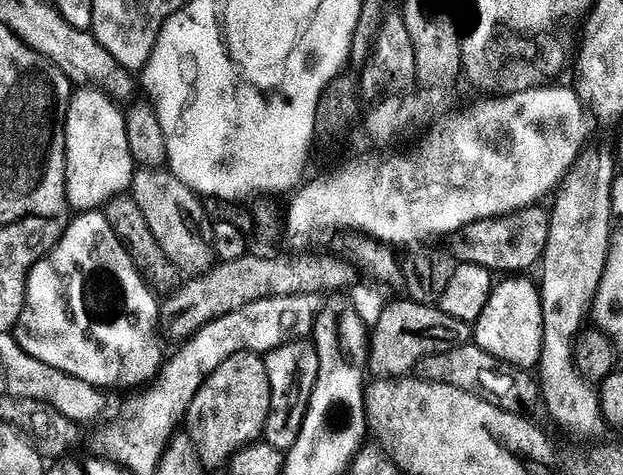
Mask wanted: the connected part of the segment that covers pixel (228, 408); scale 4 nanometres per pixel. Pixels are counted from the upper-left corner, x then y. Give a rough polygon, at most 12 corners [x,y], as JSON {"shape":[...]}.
{"shape":[[240,351],[187,406],[195,447],[236,455],[264,437],[270,376]]}

